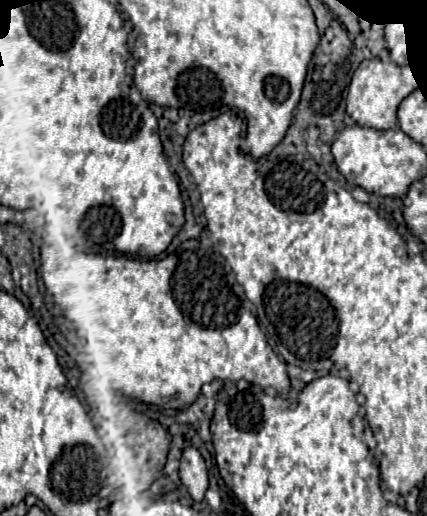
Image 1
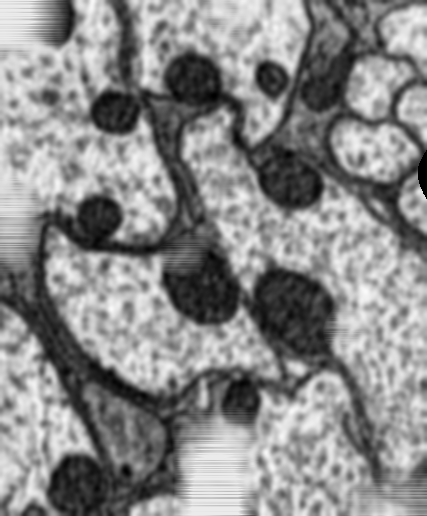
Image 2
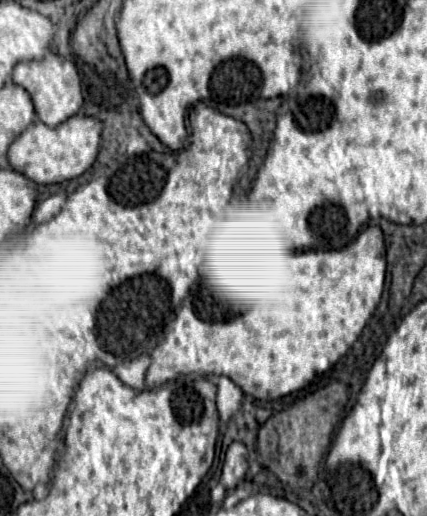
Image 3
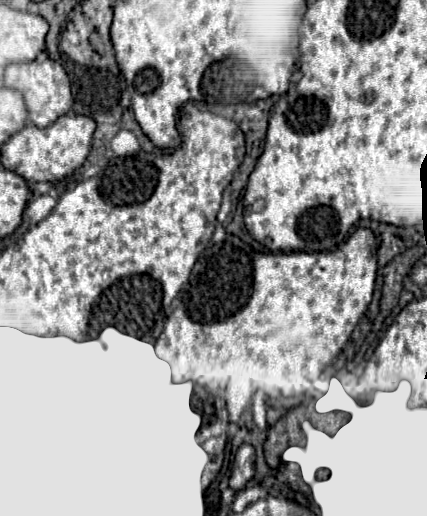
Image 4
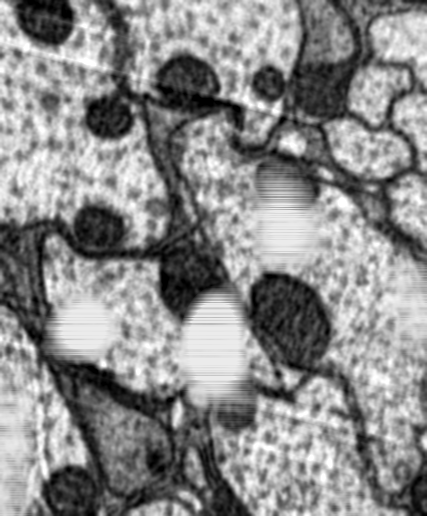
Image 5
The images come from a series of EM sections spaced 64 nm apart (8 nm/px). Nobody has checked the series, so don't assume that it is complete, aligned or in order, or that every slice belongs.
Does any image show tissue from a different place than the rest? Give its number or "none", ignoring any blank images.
none

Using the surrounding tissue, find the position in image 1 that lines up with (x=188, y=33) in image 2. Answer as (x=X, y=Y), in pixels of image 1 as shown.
(x=191, y=43)

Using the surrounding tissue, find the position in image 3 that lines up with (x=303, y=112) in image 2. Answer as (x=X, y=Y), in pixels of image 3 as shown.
(x=123, y=112)

